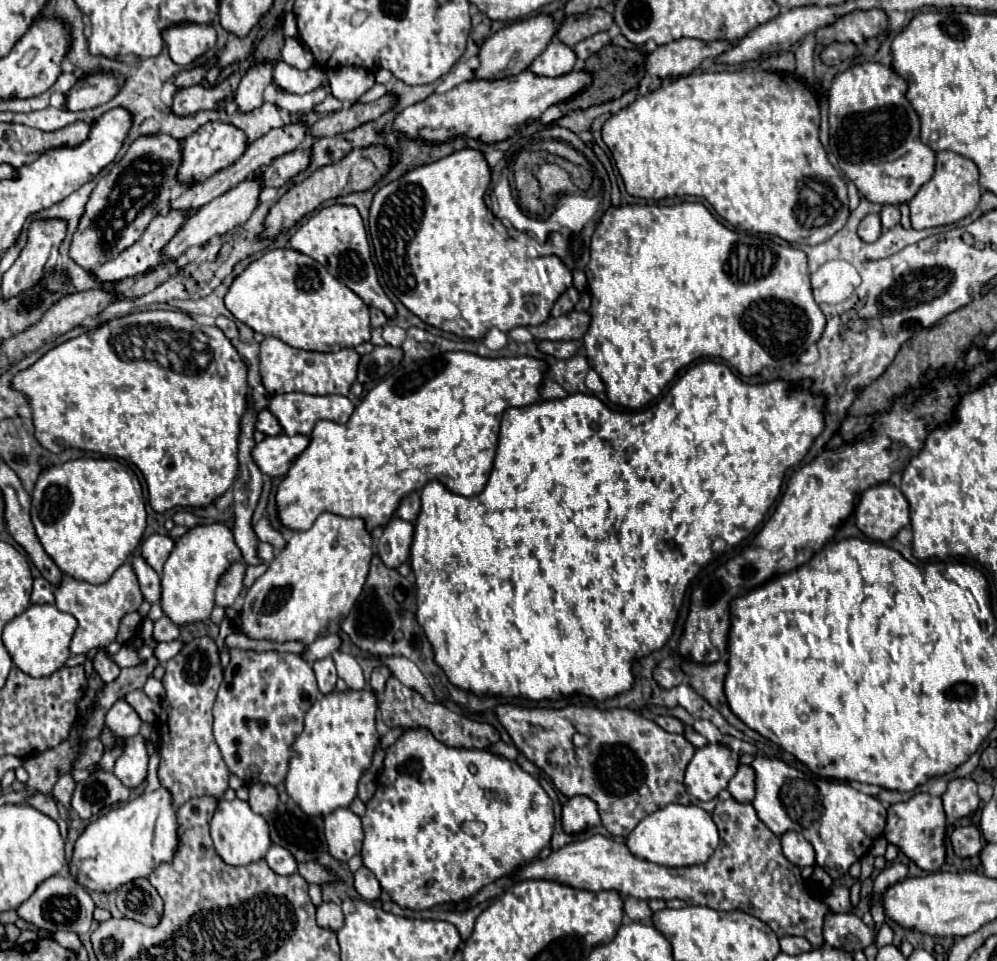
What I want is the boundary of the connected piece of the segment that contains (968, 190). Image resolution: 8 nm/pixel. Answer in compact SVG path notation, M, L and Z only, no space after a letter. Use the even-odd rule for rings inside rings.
M939 151L933 177L907 203L911 209L913 229L929 229L929 227L943 227L943 225L957 223L959 219L973 213L979 199L981 199L981 187L979 187L977 165L959 153Z

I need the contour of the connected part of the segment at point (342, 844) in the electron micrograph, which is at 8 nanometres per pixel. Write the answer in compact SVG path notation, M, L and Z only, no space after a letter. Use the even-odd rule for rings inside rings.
M351 809L333 811L325 821L325 839L333 859L349 861L353 855L361 853L361 819Z

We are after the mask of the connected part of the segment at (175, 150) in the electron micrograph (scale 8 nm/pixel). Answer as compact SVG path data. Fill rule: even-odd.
M165 135L139 137L131 143L127 153L115 167L97 183L93 189L85 213L77 225L77 231L69 245L69 257L87 271L97 269L121 251L133 245L149 221L157 215L163 215L169 209L171 189L177 185L177 165L181 163L179 141ZM121 175L121 189L119 189Z

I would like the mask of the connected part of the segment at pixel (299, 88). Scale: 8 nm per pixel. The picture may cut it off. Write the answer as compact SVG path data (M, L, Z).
M277 61L275 71L273 71L273 79L281 89L285 89L289 93L311 93L321 87L329 89L327 73L319 67L299 71L299 69L287 65L285 61Z

